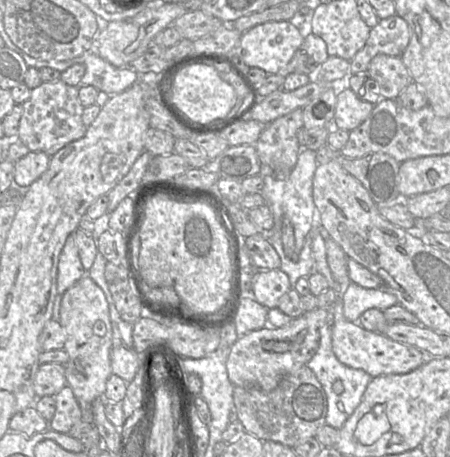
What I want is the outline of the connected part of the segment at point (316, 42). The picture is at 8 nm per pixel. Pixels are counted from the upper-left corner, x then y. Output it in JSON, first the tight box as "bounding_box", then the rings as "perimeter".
{"bounding_box":[276,33,328,81],"perimeter":[[[307,33],[289,63],[276,74],[286,77],[291,73],[303,73],[308,75],[312,81],[318,66],[328,57],[326,43],[320,37]]]}

